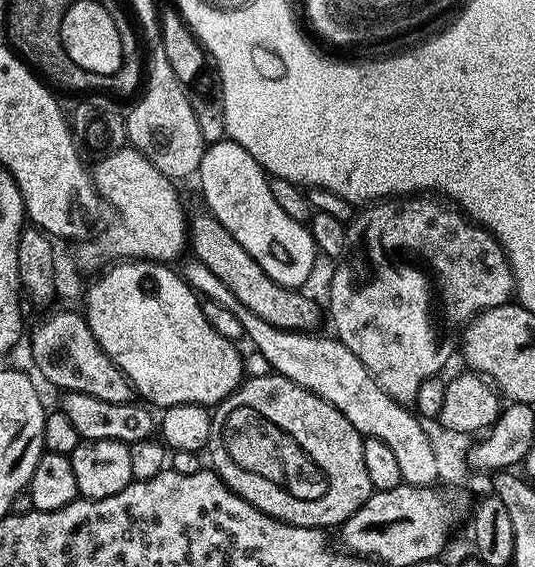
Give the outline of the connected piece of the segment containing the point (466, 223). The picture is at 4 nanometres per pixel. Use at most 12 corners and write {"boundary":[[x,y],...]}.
{"boundary":[[386,197],[374,276],[330,279],[333,334],[403,405],[459,329],[511,302],[489,231]]}

